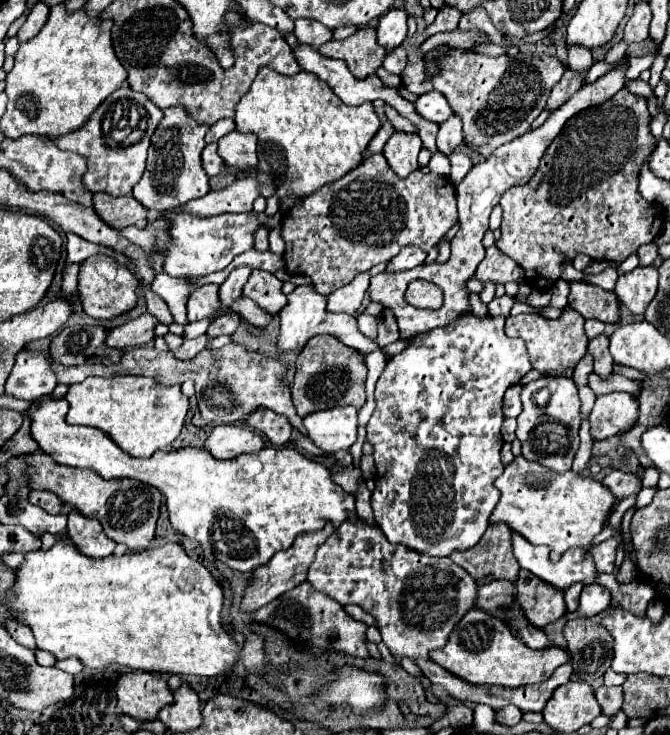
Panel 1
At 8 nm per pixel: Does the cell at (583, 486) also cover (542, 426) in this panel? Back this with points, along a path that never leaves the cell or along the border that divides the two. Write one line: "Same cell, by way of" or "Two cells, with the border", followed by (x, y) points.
Two cells, with the border (522, 454), (525, 458), (528, 458), (528, 461), (540, 463), (540, 465), (543, 465), (548, 469), (553, 469), (558, 473), (567, 473), (571, 470)

